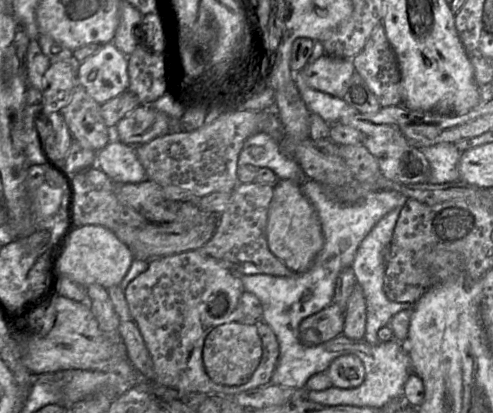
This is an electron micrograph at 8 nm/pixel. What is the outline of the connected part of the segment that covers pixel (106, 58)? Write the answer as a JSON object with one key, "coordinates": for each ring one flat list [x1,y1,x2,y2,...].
{"coordinates":[[114,44,102,45,99,50,77,65,77,83,99,104,102,104,128,90,128,57]]}

